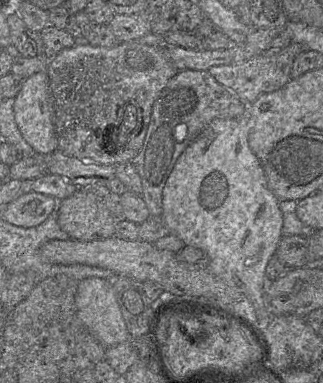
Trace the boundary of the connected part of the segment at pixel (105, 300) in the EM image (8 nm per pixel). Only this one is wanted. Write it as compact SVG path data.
M90 277L80 281L75 303L80 321L106 348L130 343L110 280Z

